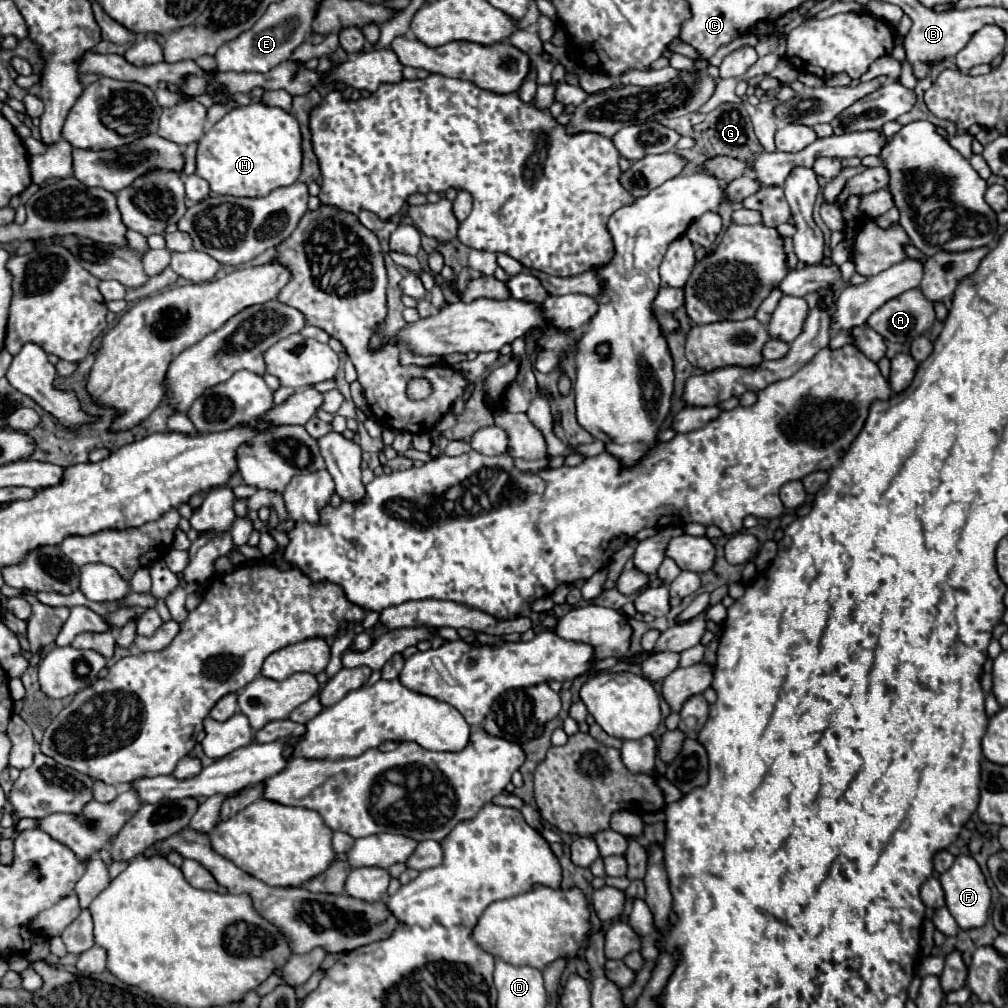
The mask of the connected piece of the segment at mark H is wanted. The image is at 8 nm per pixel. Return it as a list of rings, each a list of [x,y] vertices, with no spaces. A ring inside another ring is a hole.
[[[253,102],[227,112],[203,134],[197,148],[197,176],[205,178],[215,194],[257,198],[267,196],[275,188],[295,184],[301,174],[301,158],[301,130],[297,120],[281,108],[269,108],[261,102]]]

